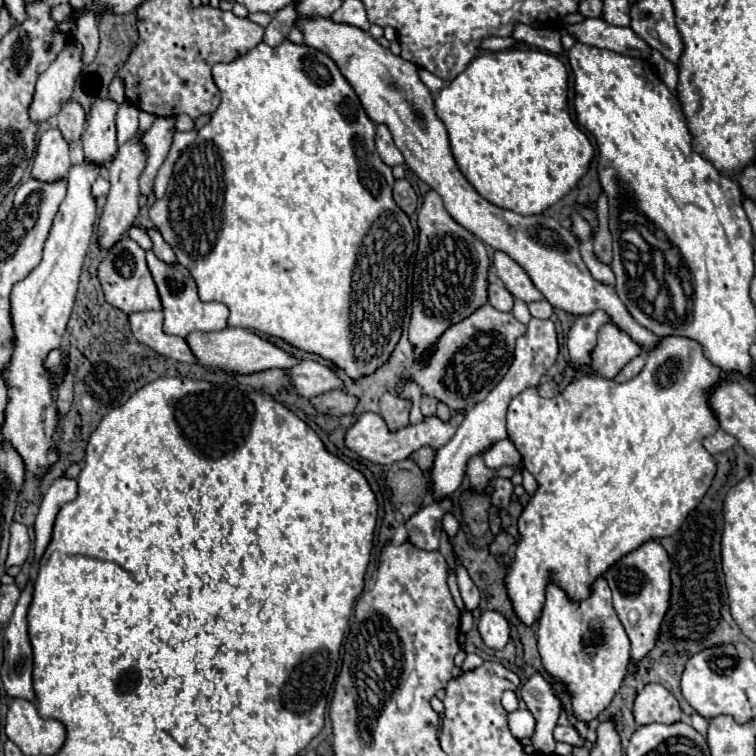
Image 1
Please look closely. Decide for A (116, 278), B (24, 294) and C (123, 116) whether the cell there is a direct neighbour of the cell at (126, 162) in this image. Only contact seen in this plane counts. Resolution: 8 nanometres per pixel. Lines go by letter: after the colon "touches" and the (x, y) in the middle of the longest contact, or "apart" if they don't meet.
A: touches (115, 241)
B: touches (96, 224)
C: touches (136, 130)

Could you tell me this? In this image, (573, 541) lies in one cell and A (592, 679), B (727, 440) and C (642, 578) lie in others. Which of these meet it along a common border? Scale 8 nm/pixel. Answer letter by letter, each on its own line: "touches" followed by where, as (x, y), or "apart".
A: touches (564, 591)
B: touches (703, 441)
C: touches (630, 551)

